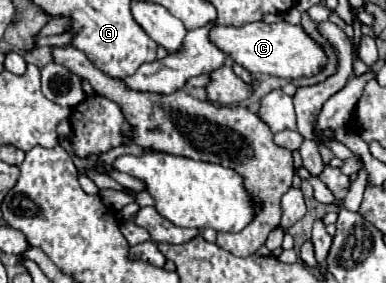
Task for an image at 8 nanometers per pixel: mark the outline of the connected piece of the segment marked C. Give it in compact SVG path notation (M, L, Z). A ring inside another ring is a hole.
M263 21L249 23L245 27L223 27L215 25L211 29L213 43L231 55L233 61L243 65L253 75L273 75L281 79L299 79L299 77L313 77L321 69L327 67L327 51L321 43L317 43L301 25L291 25L287 21L279 21L267 25Z

